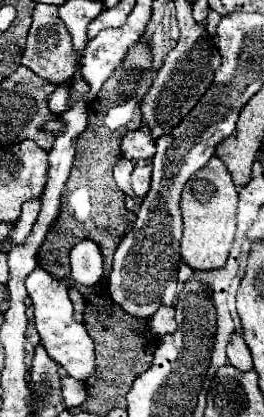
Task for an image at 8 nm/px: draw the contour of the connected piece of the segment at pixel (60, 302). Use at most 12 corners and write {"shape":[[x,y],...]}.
{"shape":[[42,268],[26,278],[48,356],[84,382],[95,347],[72,316],[64,282]]}

